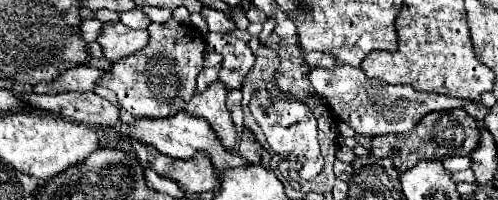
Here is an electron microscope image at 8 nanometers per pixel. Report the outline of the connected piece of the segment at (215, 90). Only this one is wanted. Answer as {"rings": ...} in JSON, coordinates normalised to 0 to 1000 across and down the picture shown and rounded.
{"rings":[[[446,410],[422,420],[406,470],[390,470],[373,550],[386,580],[410,590],[438,670],[438,700],[446,710],[446,730],[458,750],[470,750],[478,710],[478,670],[466,620],[462,560],[454,540],[454,440]]]}

